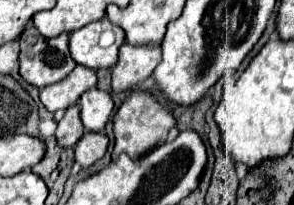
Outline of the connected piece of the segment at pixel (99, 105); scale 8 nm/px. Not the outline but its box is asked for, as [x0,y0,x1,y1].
[81,89,113,133]

